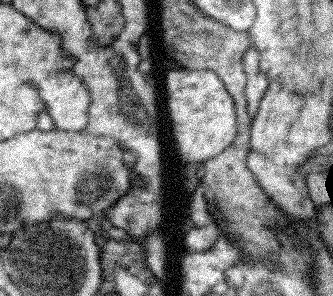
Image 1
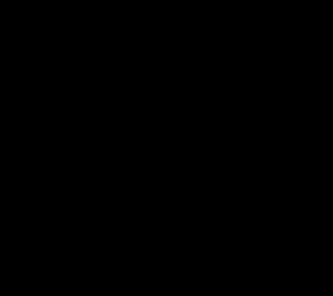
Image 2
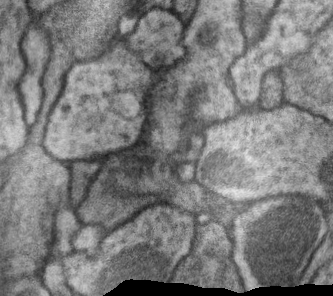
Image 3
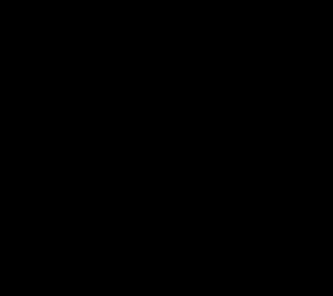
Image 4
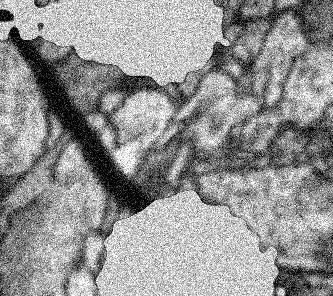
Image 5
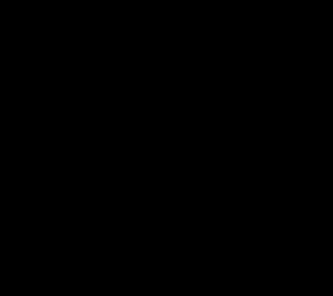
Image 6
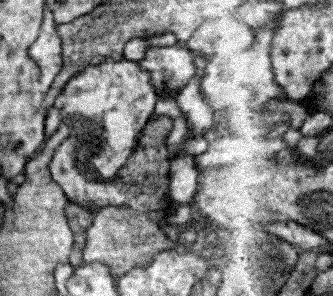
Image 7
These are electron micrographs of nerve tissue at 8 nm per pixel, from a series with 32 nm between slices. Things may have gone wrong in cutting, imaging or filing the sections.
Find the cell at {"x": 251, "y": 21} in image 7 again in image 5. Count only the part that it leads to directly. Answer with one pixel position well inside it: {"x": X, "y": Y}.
{"x": 234, "y": 69}

